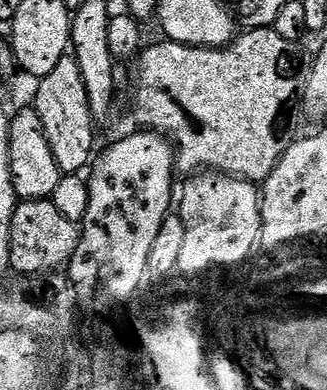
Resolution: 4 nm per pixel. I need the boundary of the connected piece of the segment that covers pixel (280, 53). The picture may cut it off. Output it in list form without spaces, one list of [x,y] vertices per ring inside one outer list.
[[[272,27],[265,29],[251,29],[235,36],[234,40],[228,45],[223,45],[220,49],[197,49],[191,45],[181,45],[175,41],[159,40],[159,45],[147,44],[139,52],[136,58],[138,64],[138,90],[134,93],[134,117],[139,121],[139,126],[153,131],[159,135],[165,135],[176,146],[176,169],[179,174],[193,174],[195,171],[213,171],[225,173],[228,177],[240,177],[243,181],[253,181],[261,183],[276,167],[276,163],[282,158],[284,148],[283,142],[278,142],[278,133],[274,128],[278,125],[278,116],[282,113],[282,108],[290,100],[297,98],[301,94],[308,72],[308,57],[302,54],[302,45],[296,41],[280,39]]]

